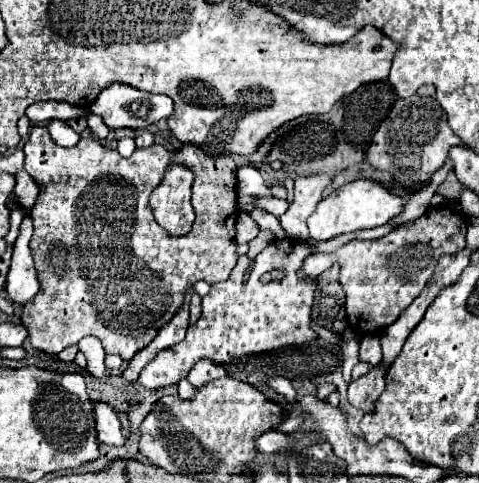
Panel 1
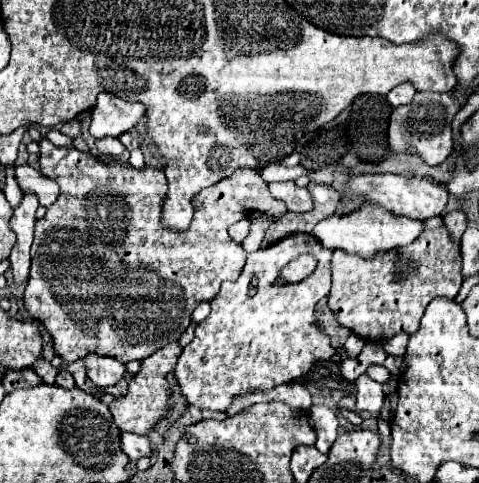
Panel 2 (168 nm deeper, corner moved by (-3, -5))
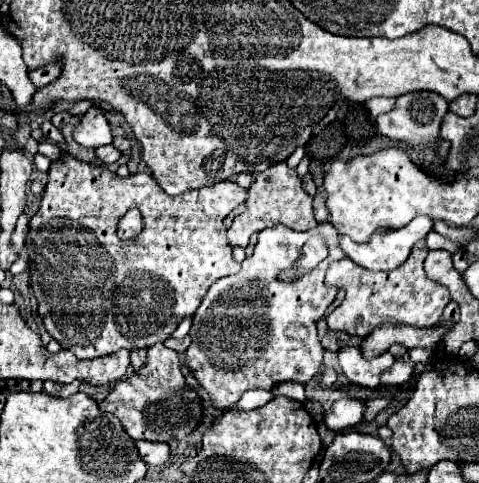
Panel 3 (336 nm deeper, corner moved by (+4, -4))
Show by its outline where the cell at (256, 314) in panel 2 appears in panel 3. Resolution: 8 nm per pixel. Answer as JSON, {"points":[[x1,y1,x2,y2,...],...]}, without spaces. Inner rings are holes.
{"points":[[328,222,306,232,296,232,286,226,266,228,258,234,254,254,242,262,240,272,224,276,210,286,200,308,192,316,190,338,194,342,186,350,186,366,218,408,232,408,246,390,272,390,274,384,286,380,306,384,318,374,324,348,316,334,316,322,338,294,338,288,324,284,324,274,330,260,342,260,346,256,338,240,338,230],[312,234,322,234,328,240,330,256,308,274,286,282,278,280,282,270,296,264,302,246]]}

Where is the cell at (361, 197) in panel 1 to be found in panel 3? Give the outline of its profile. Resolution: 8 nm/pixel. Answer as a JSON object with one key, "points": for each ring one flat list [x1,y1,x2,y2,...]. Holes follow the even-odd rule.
{"points":[[414,218,400,230,378,230,368,244,356,244,348,236,340,236,340,246,358,266,368,270,396,270,412,252,412,246,426,238,434,228,430,218]]}

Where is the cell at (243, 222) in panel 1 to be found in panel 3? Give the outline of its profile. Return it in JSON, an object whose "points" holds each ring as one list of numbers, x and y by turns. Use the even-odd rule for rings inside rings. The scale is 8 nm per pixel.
{"points":[[278,162,276,166,268,166,268,170,260,174,252,174,254,182,248,188,248,198,246,198,246,210,234,218,232,228,226,232,228,244,230,246,248,246,248,240,254,232,260,232,268,226,284,224,292,230,308,230,314,228,318,222,312,212,312,196,302,188,302,178,296,174,296,170,288,168,286,162]]}

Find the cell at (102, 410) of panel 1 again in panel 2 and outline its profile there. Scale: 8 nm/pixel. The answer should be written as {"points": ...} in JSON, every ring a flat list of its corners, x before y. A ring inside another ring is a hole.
{"points":[[121,431,121,447,123,447,123,453,129,457,129,459,139,459,143,455,149,455,151,453,151,443,147,437,143,435,135,435,135,433,127,433,127,431]]}

